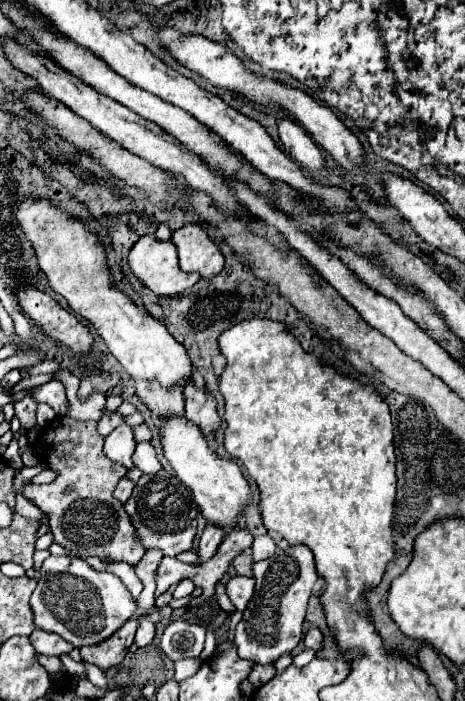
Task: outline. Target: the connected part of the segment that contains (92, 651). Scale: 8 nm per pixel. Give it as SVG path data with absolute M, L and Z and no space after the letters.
M134 616L132 620L128 620L128 624L124 624L124 628L120 628L120 632L116 632L116 636L108 636L108 640L104 640L104 644L92 644L92 646L80 648L82 660L96 664L102 670L120 664L134 640L134 632L136 632L138 624L140 624L140 618Z

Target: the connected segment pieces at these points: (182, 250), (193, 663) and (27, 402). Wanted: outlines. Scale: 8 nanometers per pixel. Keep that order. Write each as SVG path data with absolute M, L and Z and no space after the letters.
M186 224L172 232L172 242L176 244L184 272L198 272L202 278L212 278L222 272L224 256L200 224Z
M186 658L186 660L178 660L176 662L176 680L186 680L190 676L194 676L198 672L198 668L202 666L202 658Z
M24 396L22 400L14 402L16 416L20 418L22 428L28 428L30 430L32 426L36 426L36 406L38 406L38 402L32 396Z

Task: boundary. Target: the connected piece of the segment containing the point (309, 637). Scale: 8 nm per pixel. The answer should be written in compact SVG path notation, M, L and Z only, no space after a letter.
M310 628L304 636L304 644L306 644L306 648L312 648L314 652L320 650L322 648L322 632L318 628Z

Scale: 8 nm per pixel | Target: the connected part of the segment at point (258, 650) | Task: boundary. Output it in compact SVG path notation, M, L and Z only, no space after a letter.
M288 546L284 560L280 556L260 560L254 564L256 588L248 608L242 612L242 620L236 626L234 644L240 658L248 658L254 664L274 664L282 654L292 652L302 640L302 624L306 618L308 598L314 582L318 580L314 568L314 556L306 546Z

